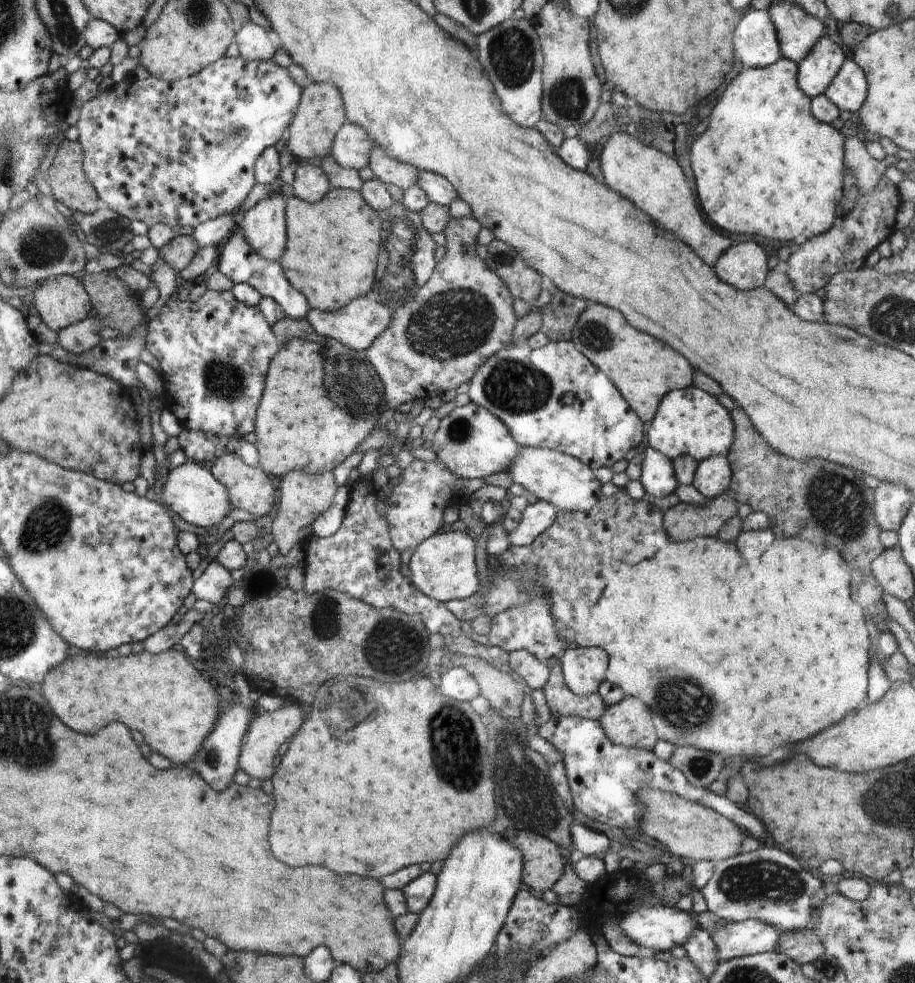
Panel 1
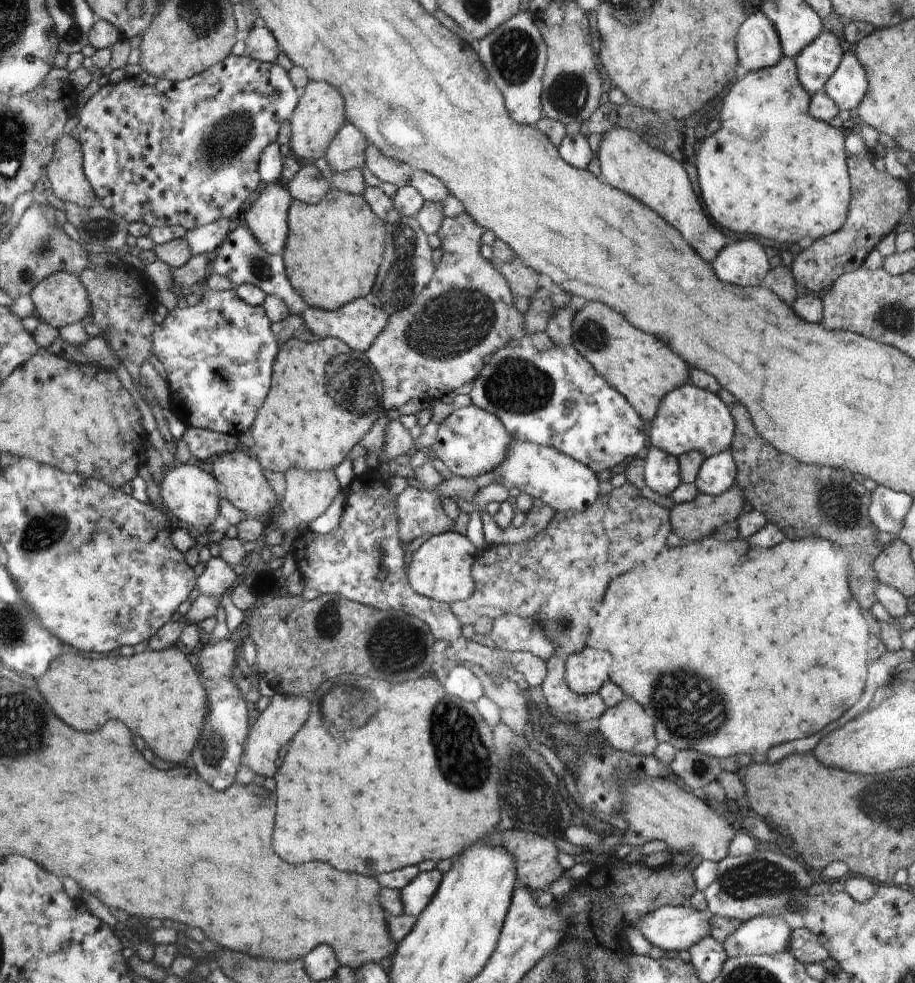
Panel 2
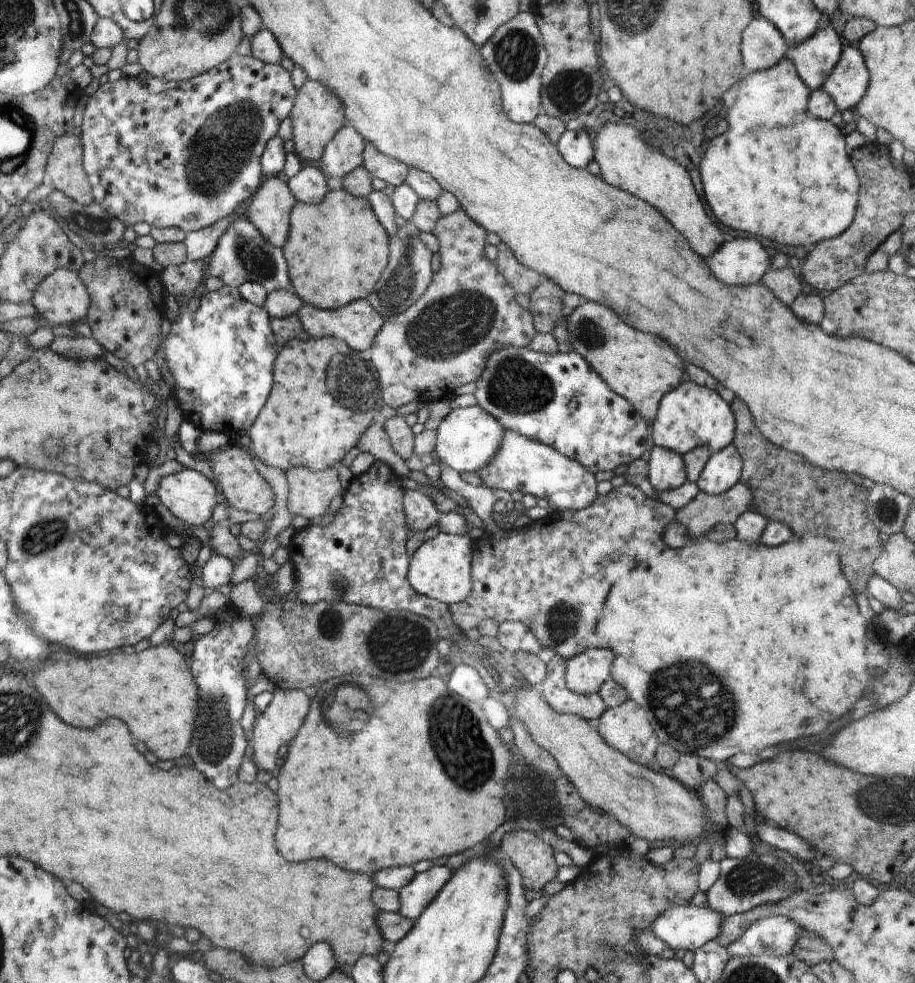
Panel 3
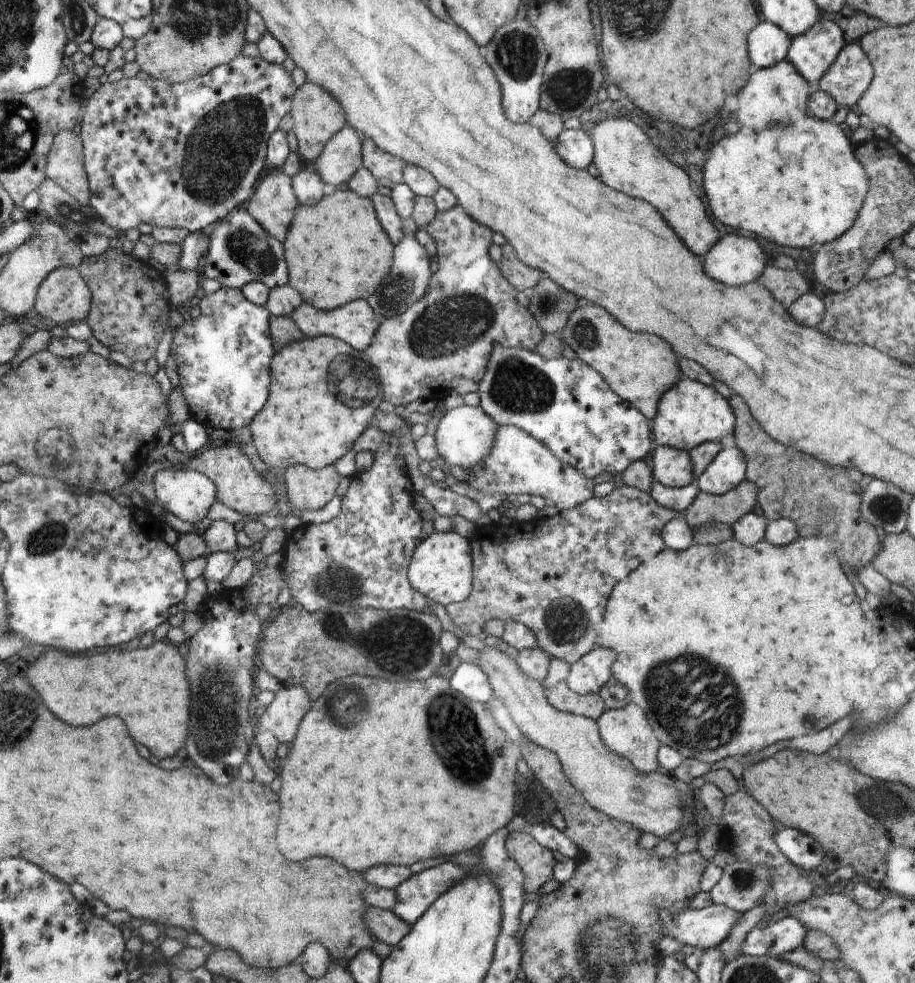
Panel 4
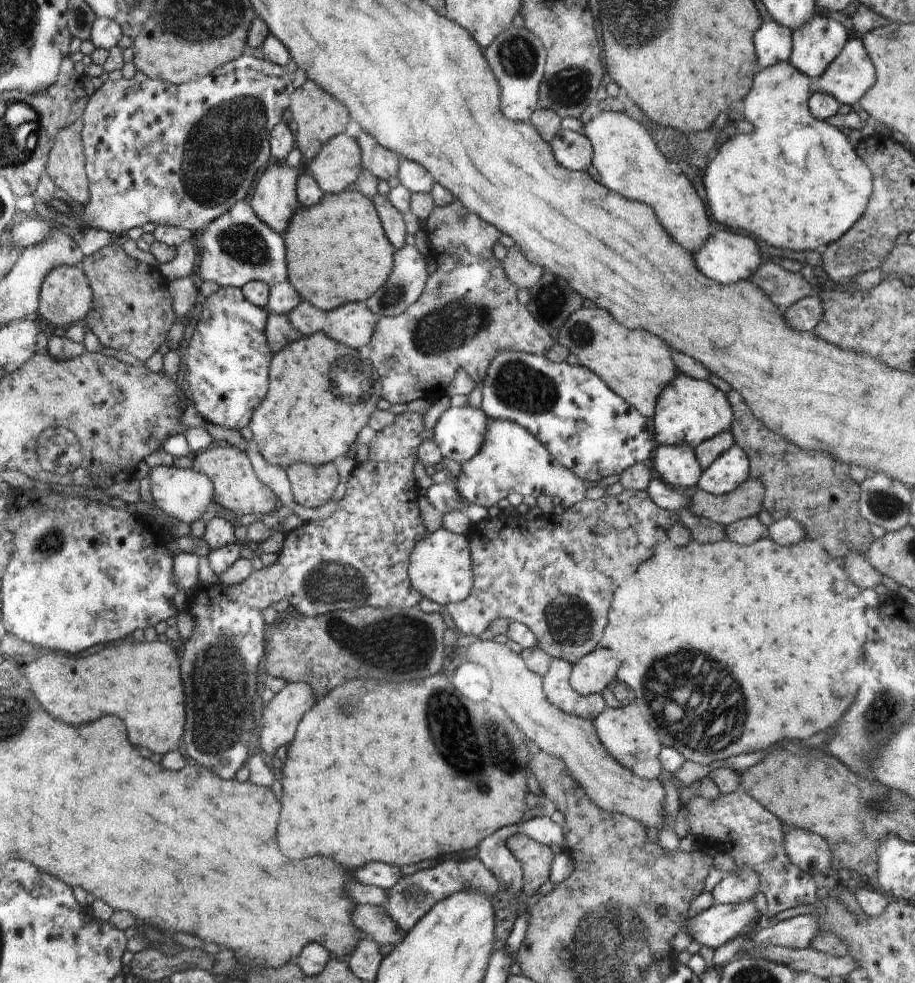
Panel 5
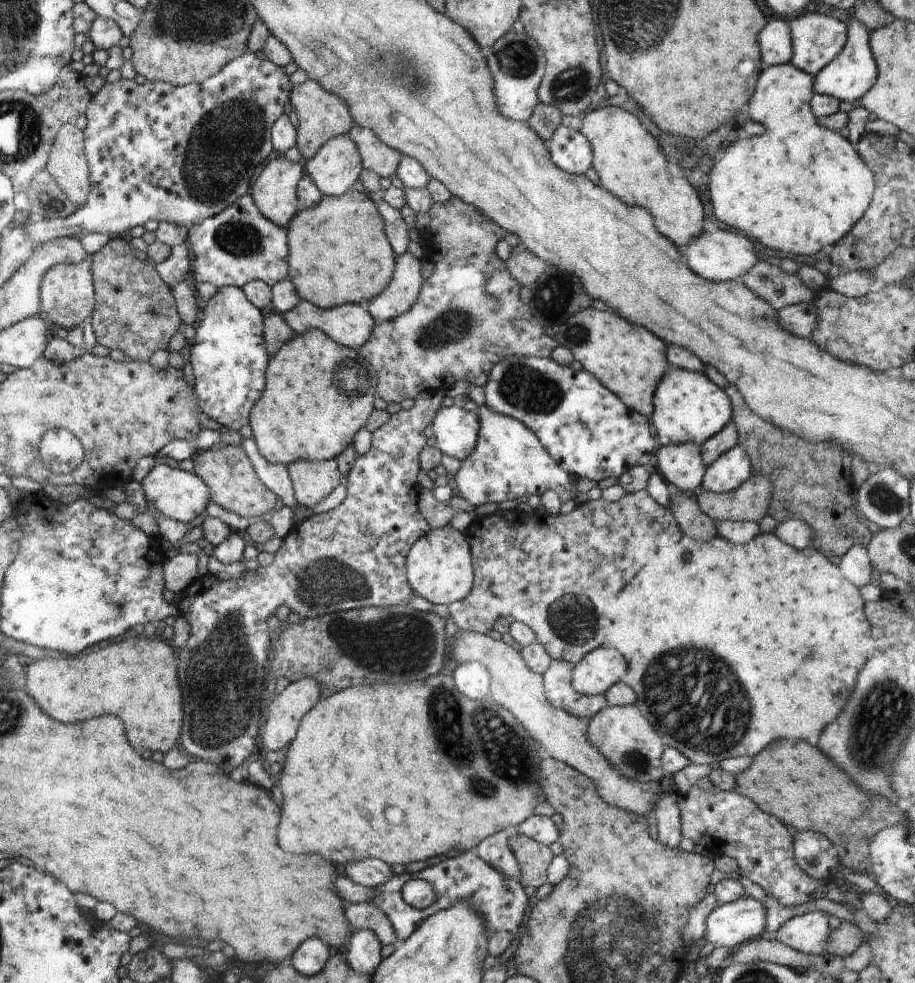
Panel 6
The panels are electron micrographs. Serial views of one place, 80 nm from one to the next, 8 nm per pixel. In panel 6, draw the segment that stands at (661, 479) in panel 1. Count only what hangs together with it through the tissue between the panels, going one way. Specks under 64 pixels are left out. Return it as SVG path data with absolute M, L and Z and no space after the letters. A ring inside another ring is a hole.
M688 442L657 446L658 474L679 491L693 491L702 485L706 466L700 456L700 445Z

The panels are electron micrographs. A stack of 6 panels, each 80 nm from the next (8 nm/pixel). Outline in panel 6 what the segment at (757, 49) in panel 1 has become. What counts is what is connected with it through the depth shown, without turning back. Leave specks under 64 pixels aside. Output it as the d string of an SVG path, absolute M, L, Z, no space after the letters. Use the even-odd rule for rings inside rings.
M768 21L758 36L762 64L766 67L789 64L793 54L791 31L787 21Z

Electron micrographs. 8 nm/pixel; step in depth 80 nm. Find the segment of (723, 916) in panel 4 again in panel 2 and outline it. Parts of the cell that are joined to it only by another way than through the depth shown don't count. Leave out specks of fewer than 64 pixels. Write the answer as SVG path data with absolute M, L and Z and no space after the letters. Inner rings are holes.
M690 905L664 906L636 920L634 928L665 951L688 951L692 944L710 935L710 913L694 910Z

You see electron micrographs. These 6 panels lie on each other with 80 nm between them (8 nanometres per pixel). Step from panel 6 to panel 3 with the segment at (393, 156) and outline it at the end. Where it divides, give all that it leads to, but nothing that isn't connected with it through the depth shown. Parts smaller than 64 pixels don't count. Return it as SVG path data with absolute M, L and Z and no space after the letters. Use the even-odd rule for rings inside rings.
M366 142L364 154L364 169L372 176L395 187L403 185L407 181L410 168L406 163L394 158L388 158L370 142Z

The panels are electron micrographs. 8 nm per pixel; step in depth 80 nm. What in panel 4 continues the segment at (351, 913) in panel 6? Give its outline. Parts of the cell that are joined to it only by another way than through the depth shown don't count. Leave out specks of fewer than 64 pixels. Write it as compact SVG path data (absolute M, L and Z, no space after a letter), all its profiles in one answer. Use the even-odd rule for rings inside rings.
M368 907L364 918L366 918L367 929L375 940L384 942L388 946L396 946L411 932L411 926L391 910Z

